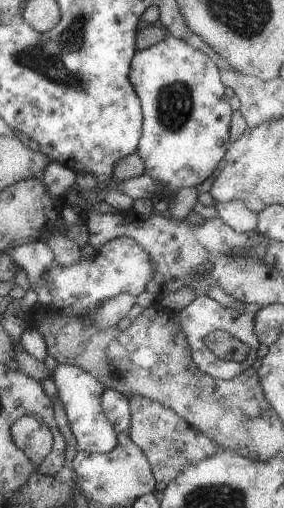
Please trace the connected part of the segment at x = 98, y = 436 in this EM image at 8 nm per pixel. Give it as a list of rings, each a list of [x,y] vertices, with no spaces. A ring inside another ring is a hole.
[[[58,363],[52,377],[57,384],[69,426],[77,441],[77,448],[90,454],[112,452],[119,444],[119,436],[102,408],[102,396],[106,390],[104,384],[94,374],[86,372],[78,365]]]

